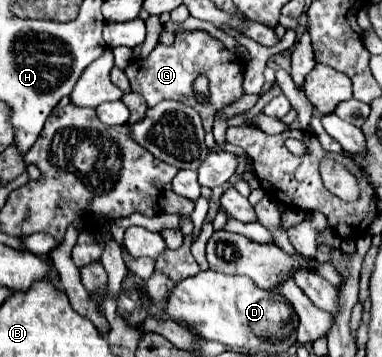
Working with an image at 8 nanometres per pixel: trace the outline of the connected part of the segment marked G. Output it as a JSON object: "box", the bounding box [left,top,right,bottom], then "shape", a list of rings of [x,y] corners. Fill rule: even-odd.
{"box":[125,30,245,132],"shape":[[[181,30],[181,32],[177,32],[173,46],[157,44],[155,50],[147,58],[135,60],[125,68],[125,74],[131,82],[131,90],[141,94],[147,100],[149,108],[159,104],[165,98],[193,104],[193,108],[201,114],[205,132],[211,132],[215,112],[221,106],[235,102],[243,94],[243,88],[241,88],[243,72],[245,70],[243,70],[243,64],[239,62],[239,58],[233,52],[229,52],[219,40],[211,38],[203,30],[193,30],[193,32]],[[199,76],[205,76],[209,80],[209,100],[205,104],[197,102],[195,92],[193,92],[193,82]]]}

